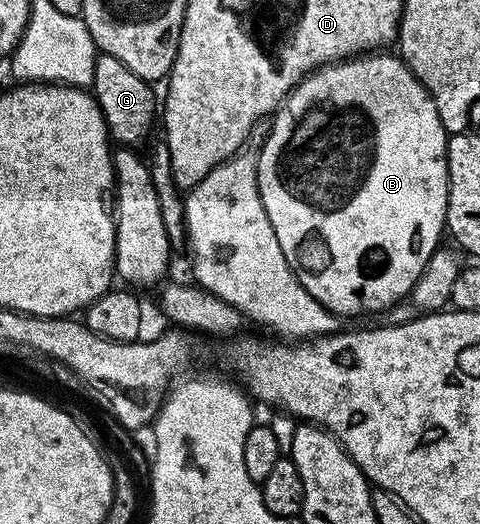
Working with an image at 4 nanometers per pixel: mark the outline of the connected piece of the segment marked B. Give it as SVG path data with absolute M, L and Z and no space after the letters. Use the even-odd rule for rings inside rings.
M353 55L336 63L326 63L310 72L297 82L295 88L285 98L283 104L272 114L273 126L261 145L261 154L255 157L255 184L257 195L271 219L271 227L283 247L283 255L297 276L297 281L325 309L341 319L361 317L364 313L377 313L388 310L390 306L410 296L413 285L420 279L425 264L442 244L441 233L446 232L445 212L449 202L449 163L447 160L446 122L437 109L433 98L421 86L417 76L405 66L400 56L369 57L373 55ZM348 125L357 125L361 129L373 132L373 145L353 145L357 133L348 129ZM288 165L302 165L305 169L314 169L314 173L289 173Z

